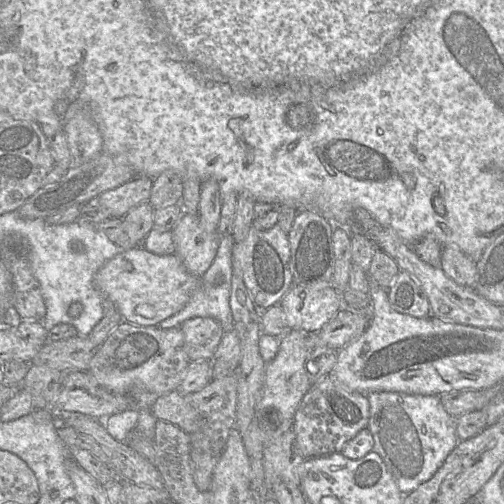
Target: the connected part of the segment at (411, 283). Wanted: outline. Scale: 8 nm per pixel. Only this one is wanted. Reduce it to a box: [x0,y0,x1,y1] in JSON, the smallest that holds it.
[388,271,430,318]

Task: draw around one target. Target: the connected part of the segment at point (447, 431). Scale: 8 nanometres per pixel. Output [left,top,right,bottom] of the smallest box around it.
[366,391,457,495]

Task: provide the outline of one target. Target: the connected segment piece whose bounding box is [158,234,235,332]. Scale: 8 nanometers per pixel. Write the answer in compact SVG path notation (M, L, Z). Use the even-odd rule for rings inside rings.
M233 235L219 237L217 254L209 269L201 276L201 285L197 288L188 303L176 314L161 321L159 328L169 329L179 327L184 321L194 317L209 317L218 321L227 332L234 328L234 321L230 307L232 288L232 248Z

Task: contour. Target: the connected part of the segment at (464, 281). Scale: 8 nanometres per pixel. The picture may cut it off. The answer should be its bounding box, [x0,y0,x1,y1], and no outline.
[440,244,477,289]

